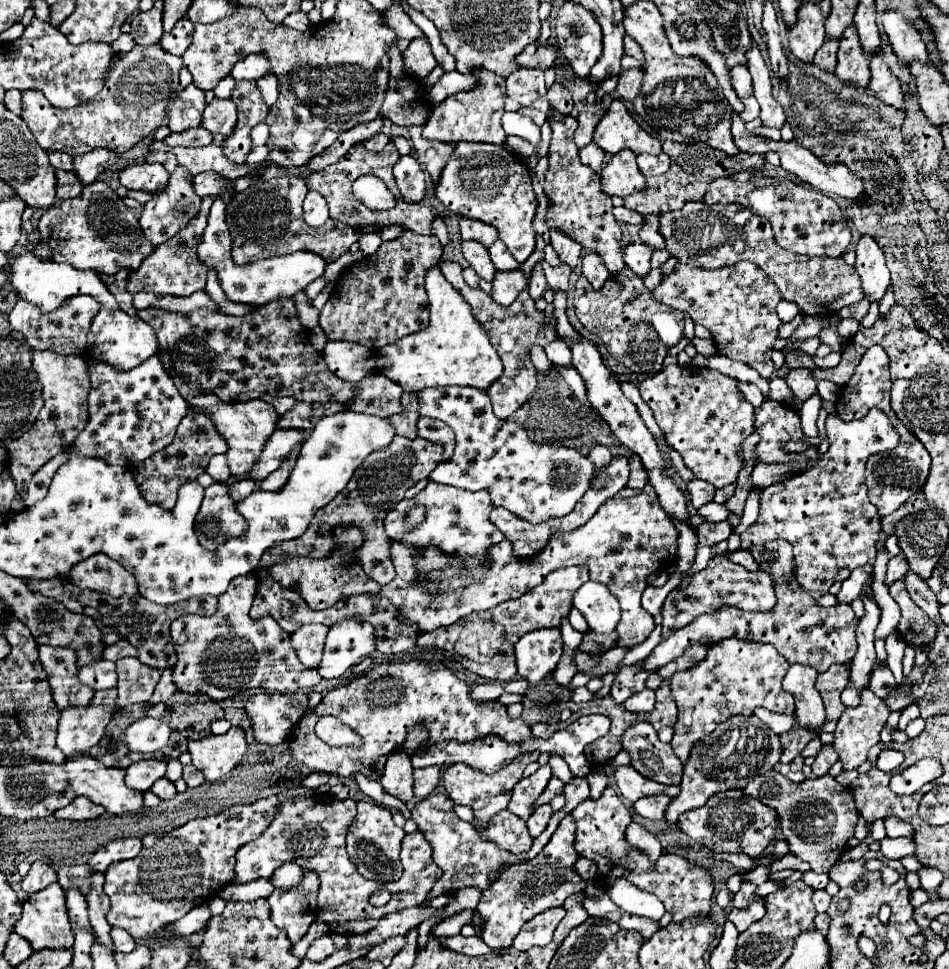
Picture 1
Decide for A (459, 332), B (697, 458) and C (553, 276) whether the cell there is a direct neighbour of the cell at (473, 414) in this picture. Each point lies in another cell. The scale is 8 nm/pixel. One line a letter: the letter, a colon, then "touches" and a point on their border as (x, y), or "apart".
A: touches (455, 385)
B: apart
C: apart

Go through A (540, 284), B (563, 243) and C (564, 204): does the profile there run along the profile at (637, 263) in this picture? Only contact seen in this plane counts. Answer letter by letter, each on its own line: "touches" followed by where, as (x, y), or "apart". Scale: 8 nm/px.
A: apart
B: apart
C: touches (623, 256)

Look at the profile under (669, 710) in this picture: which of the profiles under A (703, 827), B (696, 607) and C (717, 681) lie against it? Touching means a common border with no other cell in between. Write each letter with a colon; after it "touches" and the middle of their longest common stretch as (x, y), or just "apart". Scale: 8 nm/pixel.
A: apart
B: apart
C: touches (674, 700)

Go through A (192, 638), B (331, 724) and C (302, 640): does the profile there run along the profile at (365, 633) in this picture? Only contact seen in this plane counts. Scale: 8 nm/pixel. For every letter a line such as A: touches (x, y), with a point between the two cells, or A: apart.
A: touches (319, 674)
B: apart
C: touches (322, 647)

